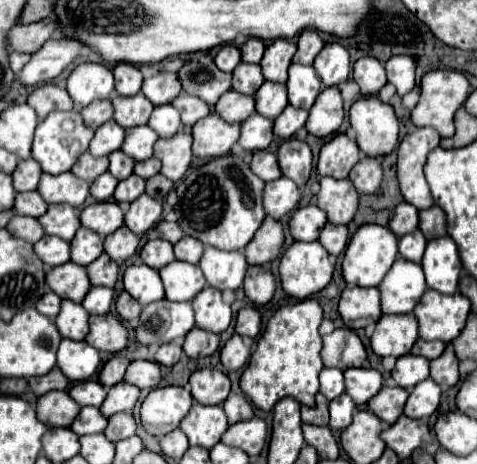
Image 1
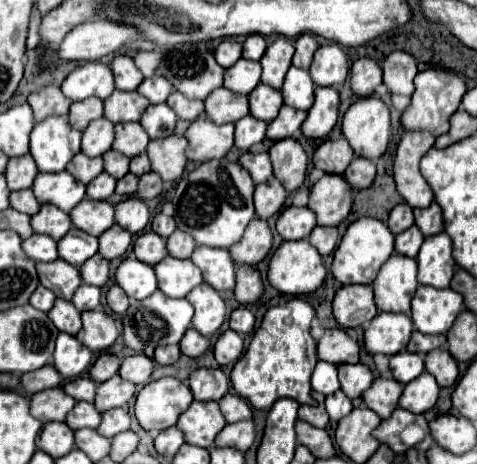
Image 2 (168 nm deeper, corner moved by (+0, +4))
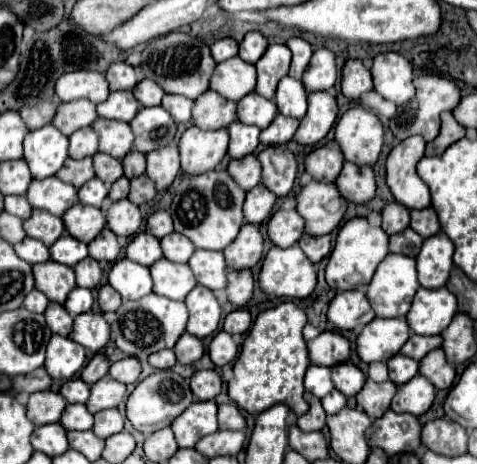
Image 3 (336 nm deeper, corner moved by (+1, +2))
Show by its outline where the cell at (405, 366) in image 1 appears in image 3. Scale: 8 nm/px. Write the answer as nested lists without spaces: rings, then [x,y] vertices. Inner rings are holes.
[[[395,354],[395,358],[389,358],[387,364],[389,364],[389,380],[397,386],[409,382],[419,372],[419,362],[405,354]]]

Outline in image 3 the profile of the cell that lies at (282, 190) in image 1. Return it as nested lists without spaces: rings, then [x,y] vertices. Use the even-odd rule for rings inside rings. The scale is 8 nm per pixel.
[[[263,184],[251,188],[243,204],[243,218],[247,218],[249,224],[261,224],[271,214],[275,200],[275,194],[271,194]]]

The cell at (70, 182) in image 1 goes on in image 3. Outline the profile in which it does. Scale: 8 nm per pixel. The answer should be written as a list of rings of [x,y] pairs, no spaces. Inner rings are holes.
[[[57,176],[47,180],[33,180],[27,190],[27,200],[33,208],[63,216],[73,204],[77,204],[77,188],[61,182]]]

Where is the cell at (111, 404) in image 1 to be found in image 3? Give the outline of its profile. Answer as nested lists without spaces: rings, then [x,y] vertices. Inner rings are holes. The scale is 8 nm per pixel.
[[[109,374],[103,376],[99,382],[91,384],[91,396],[87,400],[87,410],[91,414],[107,410],[107,408],[117,408],[117,404],[125,396],[125,384],[113,380]]]

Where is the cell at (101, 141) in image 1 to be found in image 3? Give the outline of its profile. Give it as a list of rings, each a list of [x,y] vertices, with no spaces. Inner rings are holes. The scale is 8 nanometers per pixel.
[[[81,128],[69,136],[69,156],[85,158],[97,152],[97,134],[91,128]]]

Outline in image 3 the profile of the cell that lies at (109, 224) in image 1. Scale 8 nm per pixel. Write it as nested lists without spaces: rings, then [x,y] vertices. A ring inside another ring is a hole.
[[[75,204],[63,214],[63,224],[75,240],[89,244],[105,228],[105,214],[99,208]]]

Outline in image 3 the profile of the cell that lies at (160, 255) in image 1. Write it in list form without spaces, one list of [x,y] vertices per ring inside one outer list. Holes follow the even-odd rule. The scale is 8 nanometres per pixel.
[[[147,232],[137,234],[127,246],[127,258],[137,264],[143,264],[143,266],[151,266],[161,256],[163,256],[163,252],[161,252],[159,240]]]

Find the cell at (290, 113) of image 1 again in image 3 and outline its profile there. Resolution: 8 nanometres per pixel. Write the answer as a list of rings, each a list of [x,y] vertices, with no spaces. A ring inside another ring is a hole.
[[[277,114],[275,120],[265,130],[261,130],[261,142],[265,146],[281,146],[281,144],[287,144],[293,138],[297,126],[299,126],[299,120],[287,118],[283,114]]]

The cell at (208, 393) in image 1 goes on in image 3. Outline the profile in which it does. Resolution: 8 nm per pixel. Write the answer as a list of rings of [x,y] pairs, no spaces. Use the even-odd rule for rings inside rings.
[[[199,370],[191,378],[191,390],[197,400],[213,400],[221,392],[221,378],[215,370]]]

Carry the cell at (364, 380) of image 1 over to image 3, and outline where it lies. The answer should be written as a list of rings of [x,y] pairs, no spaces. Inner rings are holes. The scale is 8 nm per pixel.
[[[355,364],[331,366],[331,380],[333,380],[335,388],[339,392],[343,392],[345,396],[355,396],[365,384],[365,376]]]

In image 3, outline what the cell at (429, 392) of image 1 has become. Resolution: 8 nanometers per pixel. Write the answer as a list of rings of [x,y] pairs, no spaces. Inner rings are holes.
[[[421,374],[411,378],[411,382],[397,388],[397,394],[393,396],[391,410],[395,412],[409,412],[415,416],[425,414],[435,400],[435,386],[427,382]]]

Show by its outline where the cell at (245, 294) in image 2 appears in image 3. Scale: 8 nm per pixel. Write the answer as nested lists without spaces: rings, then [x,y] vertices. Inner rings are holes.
[[[231,270],[227,274],[227,298],[233,306],[243,308],[253,294],[251,270]]]

